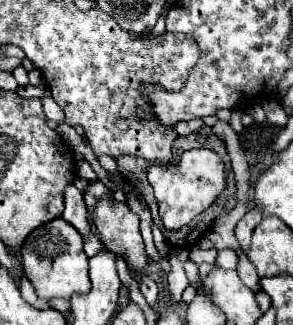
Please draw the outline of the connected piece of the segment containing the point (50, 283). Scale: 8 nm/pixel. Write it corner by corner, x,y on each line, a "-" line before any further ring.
61,217
37,227
21,247
21,263
29,279
33,279
39,299
51,301
55,297
69,299
79,293
85,295
91,289
89,283
89,265
83,251
83,237

